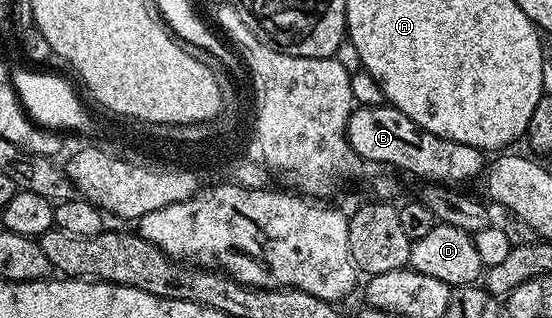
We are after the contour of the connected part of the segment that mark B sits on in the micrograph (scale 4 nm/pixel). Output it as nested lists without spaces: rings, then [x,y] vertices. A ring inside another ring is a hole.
[[[355,106],[350,113],[346,126],[346,140],[350,148],[358,154],[359,160],[370,163],[395,163],[402,171],[411,171],[414,175],[423,175],[434,185],[455,185],[465,179],[474,179],[483,174],[483,152],[476,147],[469,147],[451,139],[440,137],[436,133],[428,133],[416,121],[412,121],[404,113],[394,107]]]

